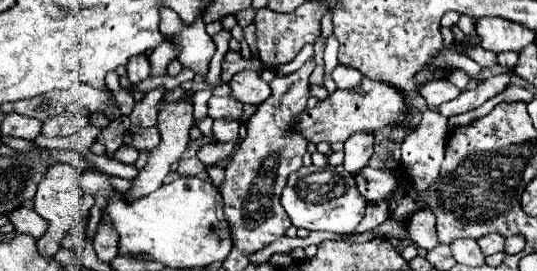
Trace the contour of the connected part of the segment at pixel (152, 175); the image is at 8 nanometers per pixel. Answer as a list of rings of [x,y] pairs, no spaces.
[[[189,94],[179,104],[169,104],[165,100],[159,102],[159,122],[157,122],[157,128],[161,132],[161,142],[151,152],[151,158],[149,158],[147,166],[135,178],[135,186],[129,192],[125,192],[129,198],[151,194],[151,192],[155,192],[163,184],[163,178],[169,174],[169,166],[181,158],[181,154],[185,152],[185,148],[189,144],[189,128],[191,126],[193,126],[193,106],[189,102]]]

